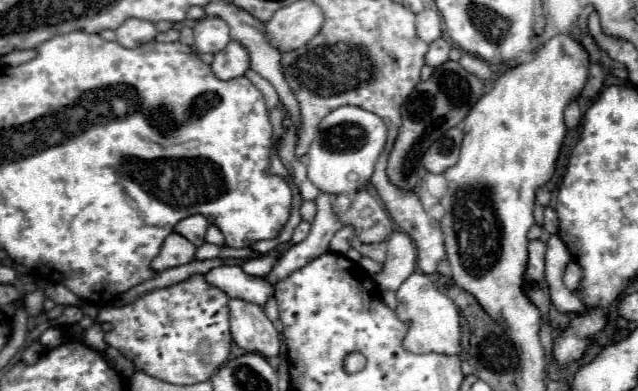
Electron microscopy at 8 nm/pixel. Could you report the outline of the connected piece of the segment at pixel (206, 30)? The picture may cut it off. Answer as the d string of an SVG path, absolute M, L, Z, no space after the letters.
M201 18L193 26L195 34L195 50L199 54L217 54L225 44L229 44L229 26L221 18Z

